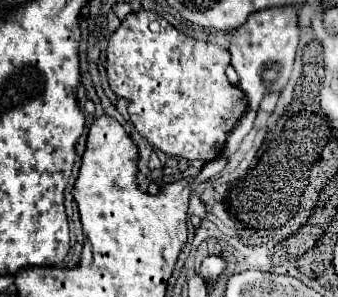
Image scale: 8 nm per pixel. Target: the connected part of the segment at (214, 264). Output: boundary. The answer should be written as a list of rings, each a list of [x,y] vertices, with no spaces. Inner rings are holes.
[[[207,256],[201,264],[201,276],[205,280],[211,280],[211,278],[217,278],[221,272],[225,270],[225,260],[221,256]]]

